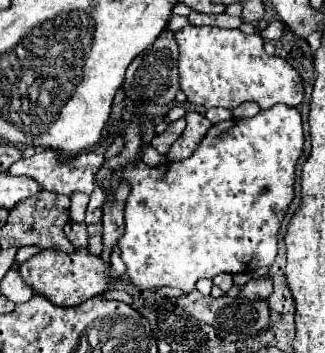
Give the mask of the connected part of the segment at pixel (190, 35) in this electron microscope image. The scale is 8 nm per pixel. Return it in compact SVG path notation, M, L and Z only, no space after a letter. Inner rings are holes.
M187 25L175 33L179 43L179 83L191 103L209 107L233 109L245 101L257 101L261 109L275 103L295 107L303 101L303 85L299 73L281 57L263 51L263 39L253 33L245 35L239 29L195 27Z

